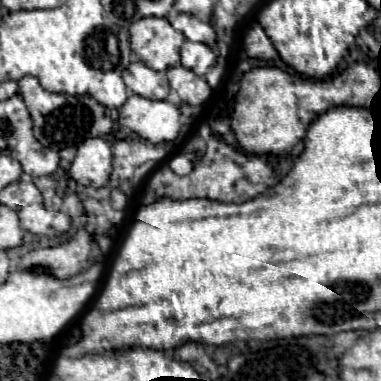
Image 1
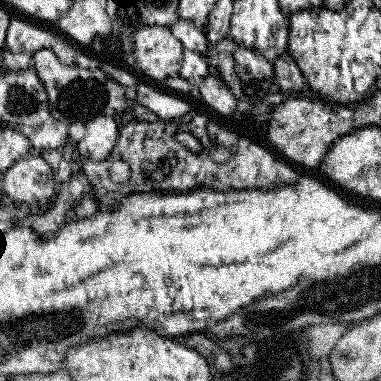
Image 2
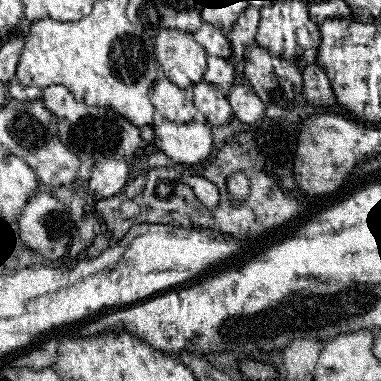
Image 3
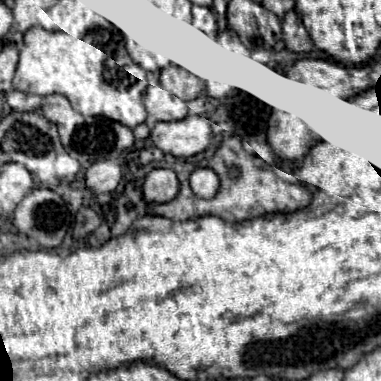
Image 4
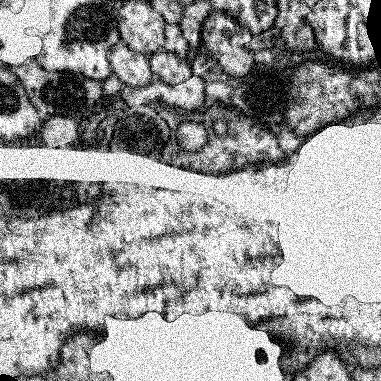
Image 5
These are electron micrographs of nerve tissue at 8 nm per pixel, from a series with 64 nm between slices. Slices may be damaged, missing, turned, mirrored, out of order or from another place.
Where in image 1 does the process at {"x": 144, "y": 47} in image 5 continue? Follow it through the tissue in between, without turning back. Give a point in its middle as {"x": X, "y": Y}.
{"x": 155, "y": 42}

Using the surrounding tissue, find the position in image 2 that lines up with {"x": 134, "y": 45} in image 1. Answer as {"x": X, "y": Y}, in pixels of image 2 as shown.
{"x": 136, "y": 53}

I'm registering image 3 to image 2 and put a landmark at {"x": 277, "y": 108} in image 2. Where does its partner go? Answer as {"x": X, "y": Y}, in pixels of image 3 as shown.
{"x": 304, "y": 120}

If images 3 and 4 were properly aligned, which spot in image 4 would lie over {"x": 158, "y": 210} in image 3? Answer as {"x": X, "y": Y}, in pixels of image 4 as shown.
{"x": 157, "y": 206}

